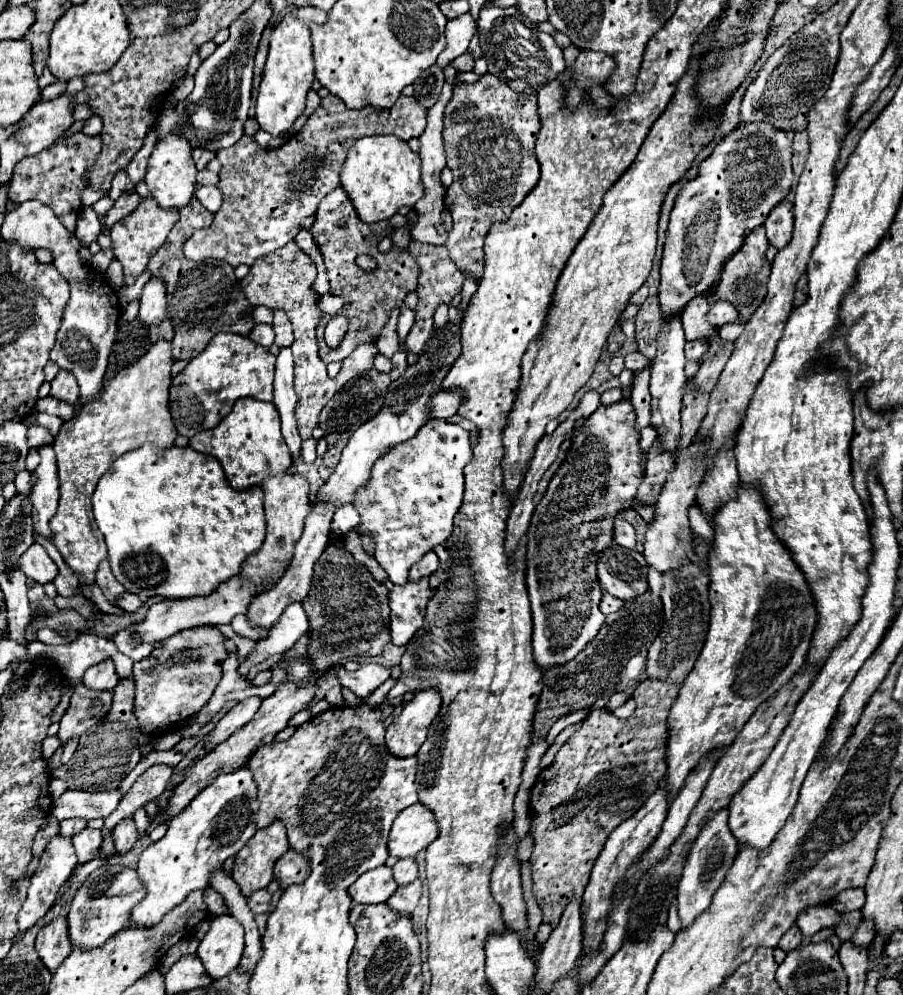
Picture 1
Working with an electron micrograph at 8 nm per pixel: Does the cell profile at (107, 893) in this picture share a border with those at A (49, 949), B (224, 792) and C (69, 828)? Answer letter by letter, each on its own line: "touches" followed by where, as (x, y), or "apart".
A: touches (66, 927)
B: touches (141, 898)
C: apart

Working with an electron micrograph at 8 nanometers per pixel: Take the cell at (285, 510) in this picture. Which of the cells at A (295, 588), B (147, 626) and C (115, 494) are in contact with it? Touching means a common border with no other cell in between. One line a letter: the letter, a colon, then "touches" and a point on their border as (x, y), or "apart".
A: touches (292, 554)
B: touches (247, 583)
C: touches (265, 529)

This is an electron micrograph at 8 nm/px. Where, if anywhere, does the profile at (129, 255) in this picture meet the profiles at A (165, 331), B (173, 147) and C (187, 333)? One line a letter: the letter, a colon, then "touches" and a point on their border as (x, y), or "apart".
A: apart
B: touches (159, 205)
C: touches (163, 242)

